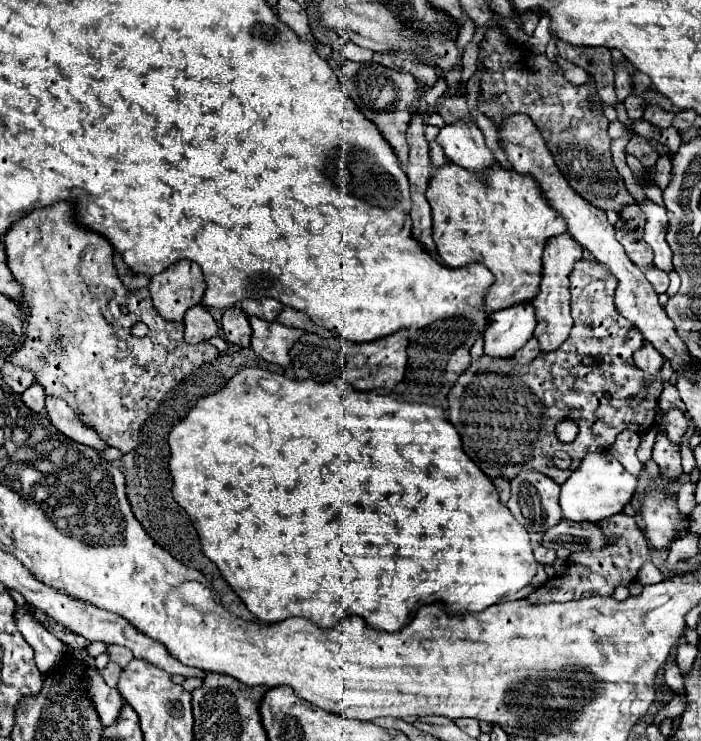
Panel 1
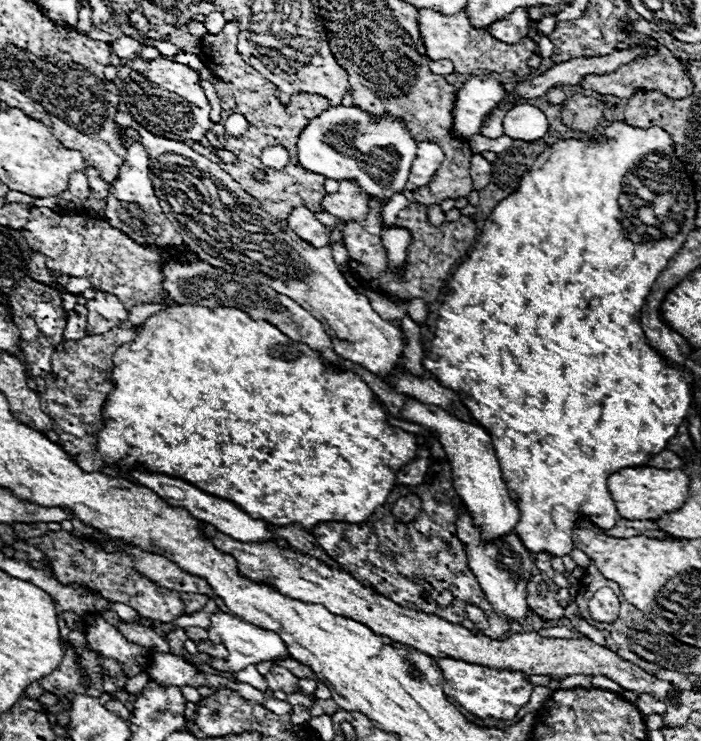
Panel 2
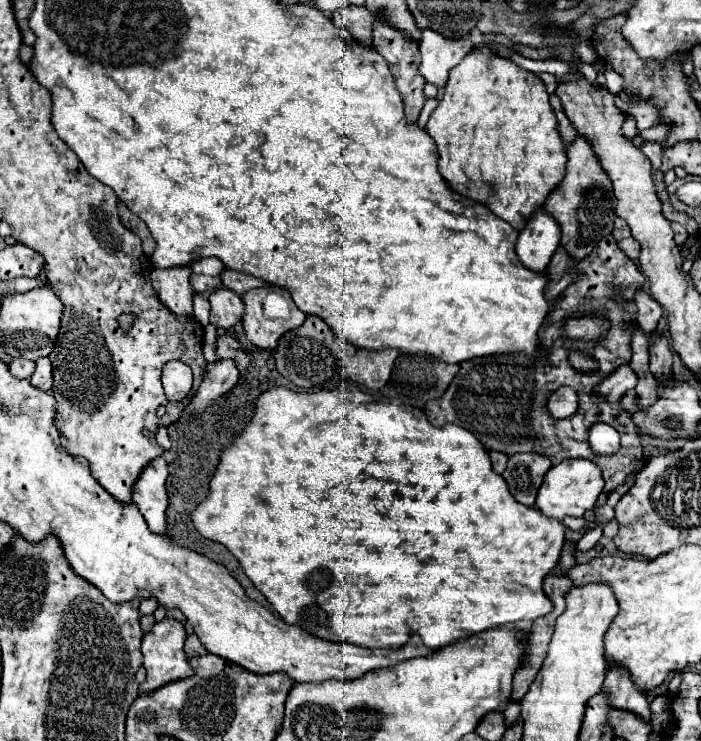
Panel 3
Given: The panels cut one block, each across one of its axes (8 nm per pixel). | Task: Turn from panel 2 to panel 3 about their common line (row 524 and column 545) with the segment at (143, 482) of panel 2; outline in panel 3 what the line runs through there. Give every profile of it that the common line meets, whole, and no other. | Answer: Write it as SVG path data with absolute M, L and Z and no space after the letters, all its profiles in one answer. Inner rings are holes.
M536 210L516 240L516 254L528 270L540 272L560 244L560 226L544 210Z

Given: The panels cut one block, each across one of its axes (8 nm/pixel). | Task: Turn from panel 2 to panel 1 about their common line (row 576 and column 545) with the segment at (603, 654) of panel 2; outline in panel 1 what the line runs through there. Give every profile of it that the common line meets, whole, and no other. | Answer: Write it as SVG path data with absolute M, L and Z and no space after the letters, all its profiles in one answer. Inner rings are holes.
M568 234L556 236L548 240L544 248L544 270L542 270L542 282L540 282L540 292L532 300L532 306L536 308L536 328L534 328L534 338L540 344L542 352L554 352L564 344L564 340L570 334L572 328L572 316L570 316L570 288L568 288L568 276L578 260L582 260L584 250L580 244L576 244Z

